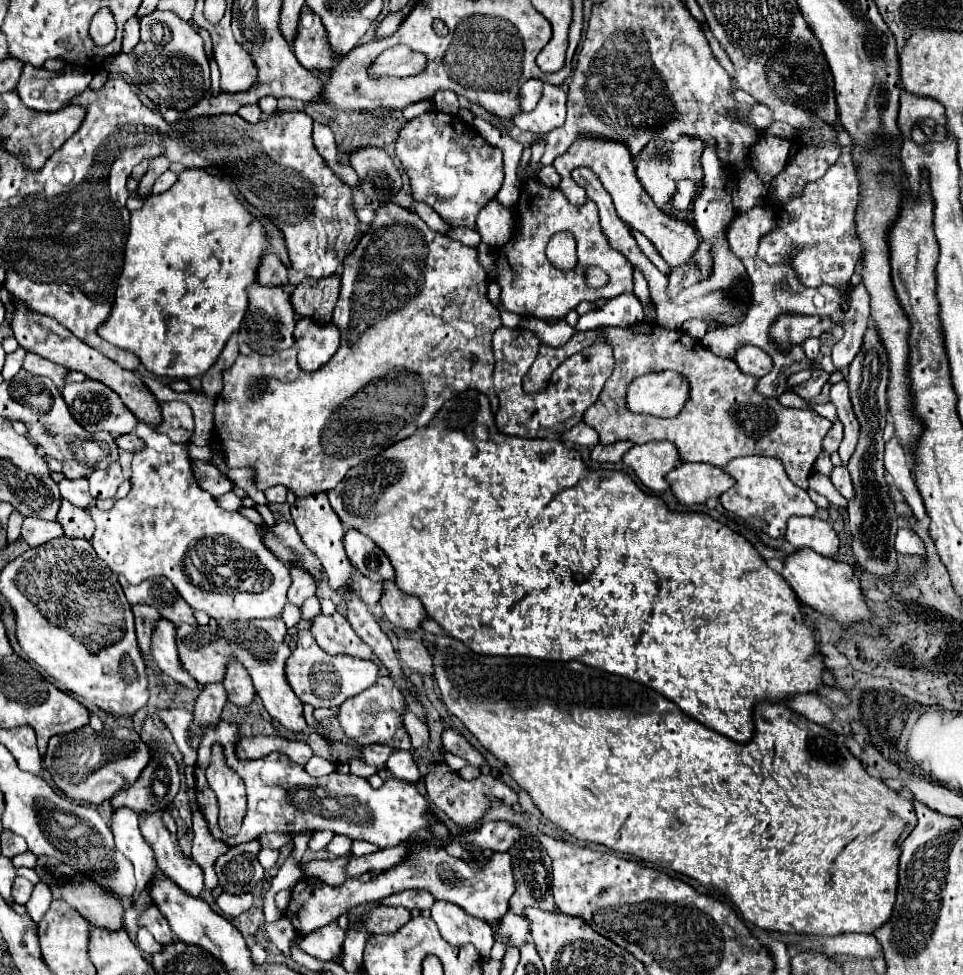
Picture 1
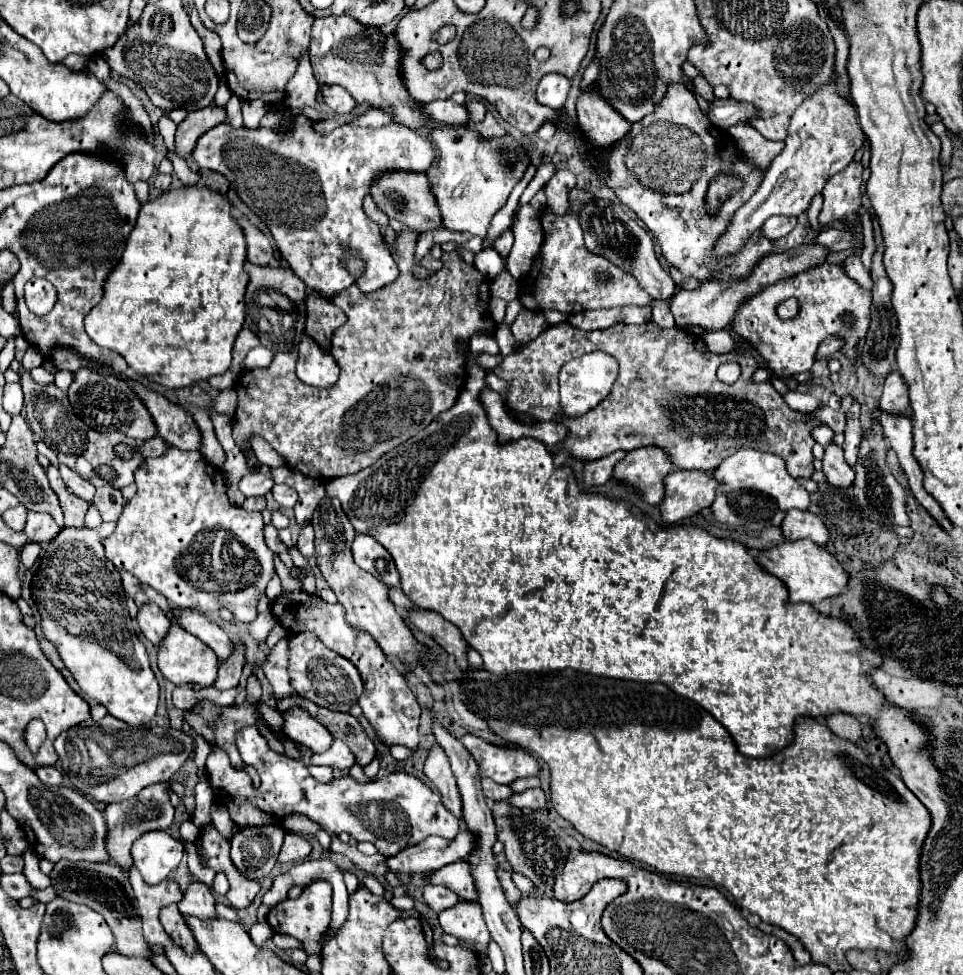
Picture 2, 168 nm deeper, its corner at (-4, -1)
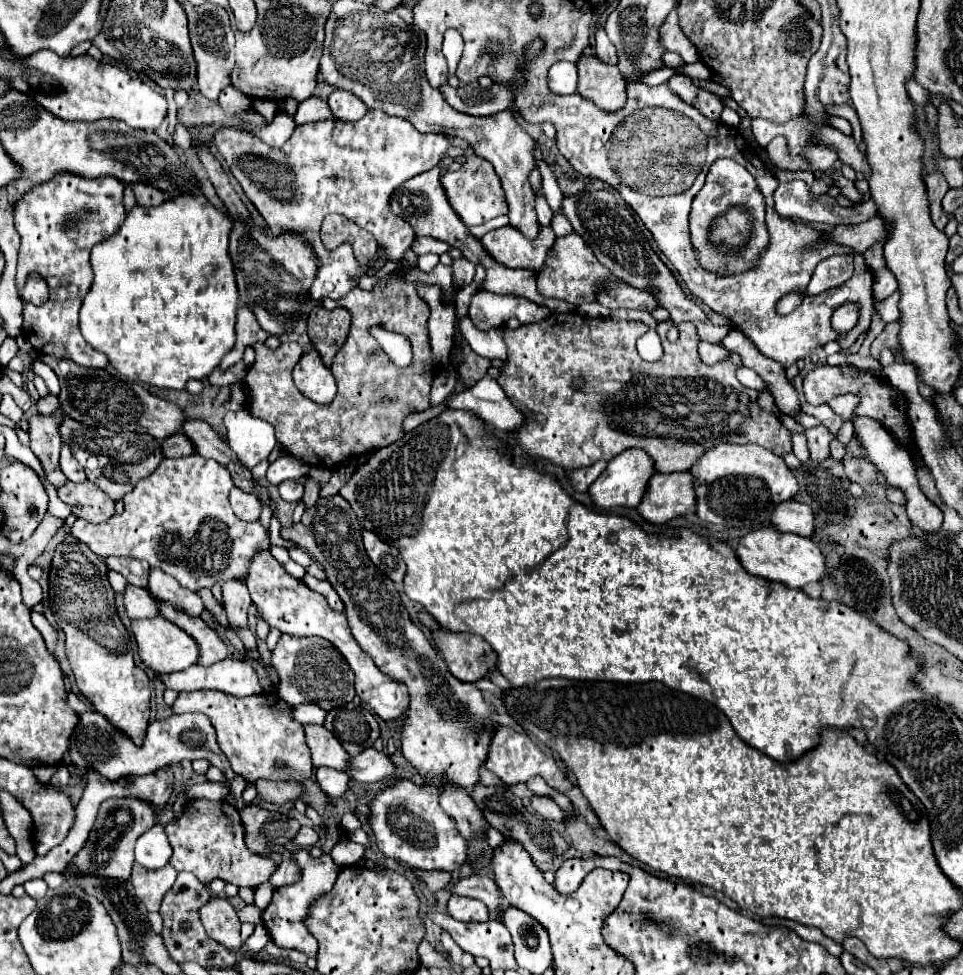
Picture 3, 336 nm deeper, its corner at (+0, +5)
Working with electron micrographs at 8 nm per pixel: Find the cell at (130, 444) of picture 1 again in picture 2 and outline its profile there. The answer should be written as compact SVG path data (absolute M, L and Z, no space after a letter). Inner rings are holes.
M152 437L140 445L140 453L144 457L156 457L156 455L164 453L164 447L166 447L166 443L160 437Z

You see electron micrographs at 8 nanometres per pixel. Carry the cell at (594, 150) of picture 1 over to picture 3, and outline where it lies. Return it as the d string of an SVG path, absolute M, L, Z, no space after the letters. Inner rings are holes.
M596 55L578 59L578 93L604 111L620 109L626 101L626 81L618 67L606 65Z

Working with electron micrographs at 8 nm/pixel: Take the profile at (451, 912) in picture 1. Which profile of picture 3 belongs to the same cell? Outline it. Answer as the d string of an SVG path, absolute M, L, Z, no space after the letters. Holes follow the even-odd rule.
M452 895L448 901L448 913L458 921L488 921L486 905L472 897Z

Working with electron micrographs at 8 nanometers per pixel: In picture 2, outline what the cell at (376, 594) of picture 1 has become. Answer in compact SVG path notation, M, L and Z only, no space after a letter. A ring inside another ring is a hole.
M390 587L390 589L388 589L388 593L390 593L388 597L392 599L392 603L396 603L396 607L398 607L398 609L406 609L406 611L410 611L410 609L414 607L414 605L408 601L408 597L406 597L400 589Z

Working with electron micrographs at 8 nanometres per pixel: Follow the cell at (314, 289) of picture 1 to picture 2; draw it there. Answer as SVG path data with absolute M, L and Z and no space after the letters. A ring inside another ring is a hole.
M310 291L306 297L306 335L310 335L322 349L330 349L332 331L346 323L340 307L332 305L324 295Z

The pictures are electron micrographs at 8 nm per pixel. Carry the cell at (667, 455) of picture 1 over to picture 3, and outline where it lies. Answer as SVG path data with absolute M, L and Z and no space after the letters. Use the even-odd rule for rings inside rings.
M626 449L624 453L616 455L612 461L608 461L608 467L590 485L588 493L590 493L592 501L598 507L602 507L602 509L610 509L610 507L636 507L640 503L640 497L644 495L646 483L648 483L648 479L652 475L654 475L652 459L642 449Z

